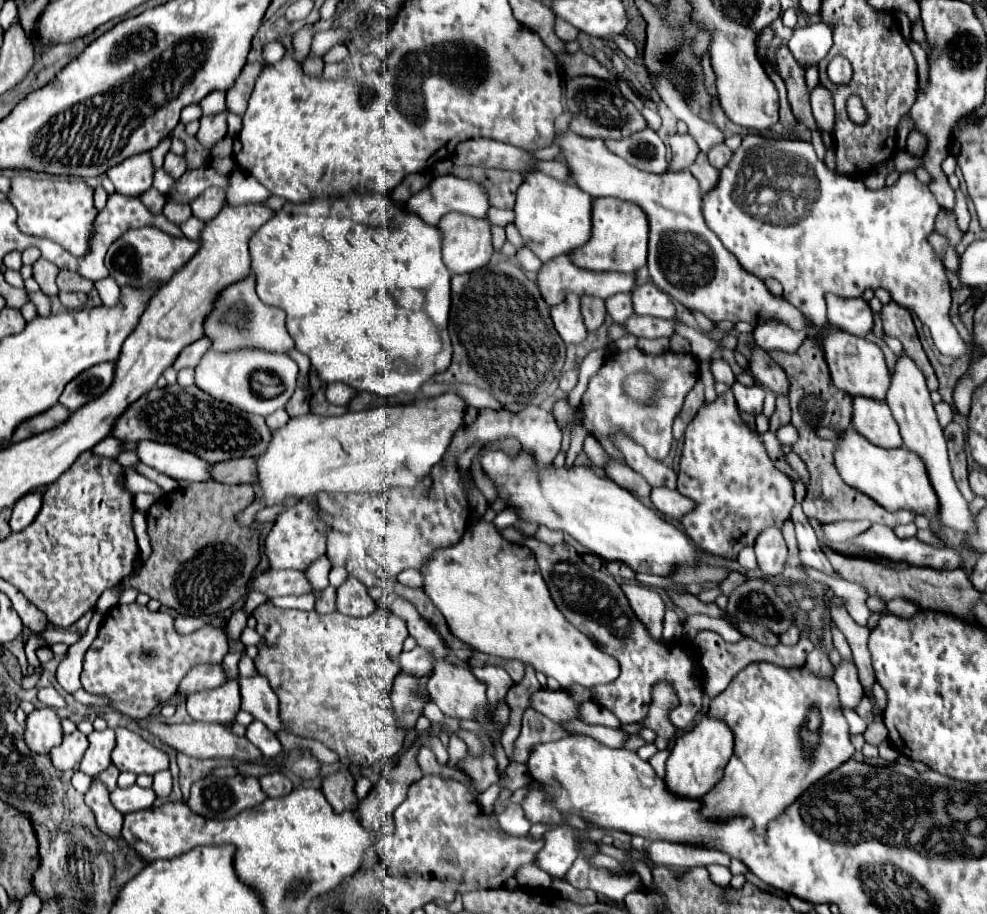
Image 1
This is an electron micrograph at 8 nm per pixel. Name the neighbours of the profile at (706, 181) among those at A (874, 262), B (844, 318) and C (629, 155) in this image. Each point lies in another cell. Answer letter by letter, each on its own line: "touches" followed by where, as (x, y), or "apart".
A: touches (714, 185)
B: apart
C: apart

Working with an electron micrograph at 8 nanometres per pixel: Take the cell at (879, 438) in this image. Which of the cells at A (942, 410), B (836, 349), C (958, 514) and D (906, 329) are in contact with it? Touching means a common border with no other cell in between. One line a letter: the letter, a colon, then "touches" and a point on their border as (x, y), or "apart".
A: apart
B: touches (869, 397)
C: touches (895, 421)
D: apart

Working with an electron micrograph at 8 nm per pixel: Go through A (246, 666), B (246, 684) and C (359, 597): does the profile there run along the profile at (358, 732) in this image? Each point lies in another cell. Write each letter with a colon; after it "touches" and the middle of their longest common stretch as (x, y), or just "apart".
A: touches (255, 667)
B: touches (277, 699)
C: touches (356, 617)

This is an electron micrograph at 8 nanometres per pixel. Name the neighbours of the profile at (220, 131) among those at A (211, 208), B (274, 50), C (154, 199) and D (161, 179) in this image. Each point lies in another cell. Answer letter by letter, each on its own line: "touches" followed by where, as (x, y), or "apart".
A: apart
B: apart
C: apart
D: apart

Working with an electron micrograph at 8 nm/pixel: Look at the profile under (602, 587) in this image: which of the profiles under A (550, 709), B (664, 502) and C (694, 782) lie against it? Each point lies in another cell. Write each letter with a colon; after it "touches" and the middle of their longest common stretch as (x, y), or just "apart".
A: touches (574, 697)
B: apart
C: touches (686, 729)

